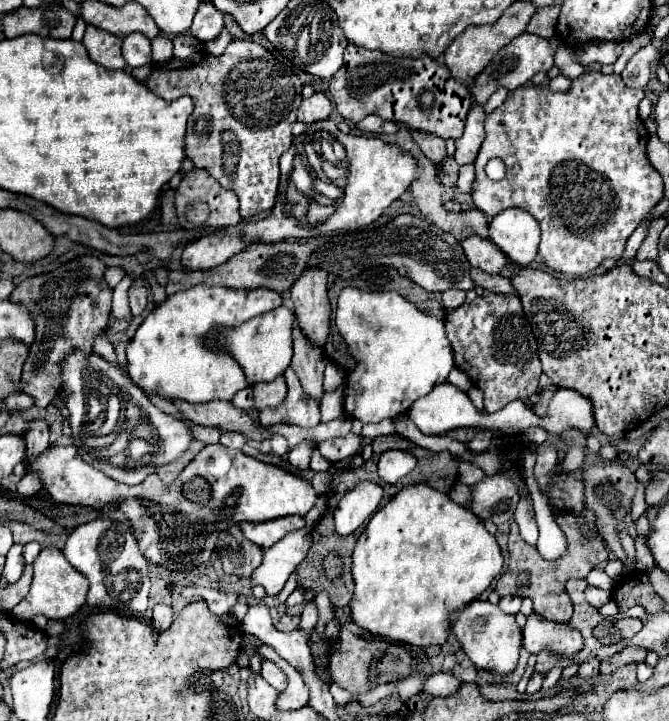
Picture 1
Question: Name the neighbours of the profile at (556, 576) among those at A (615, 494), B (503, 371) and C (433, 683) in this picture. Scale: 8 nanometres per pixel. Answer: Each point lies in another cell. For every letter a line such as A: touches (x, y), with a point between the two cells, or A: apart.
A: touches (604, 540)
B: apart
C: apart

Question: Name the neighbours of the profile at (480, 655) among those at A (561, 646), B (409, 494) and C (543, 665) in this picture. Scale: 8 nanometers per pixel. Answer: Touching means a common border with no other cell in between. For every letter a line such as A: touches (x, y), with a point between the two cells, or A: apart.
A: touches (521, 637)
B: touches (455, 610)
C: apart

